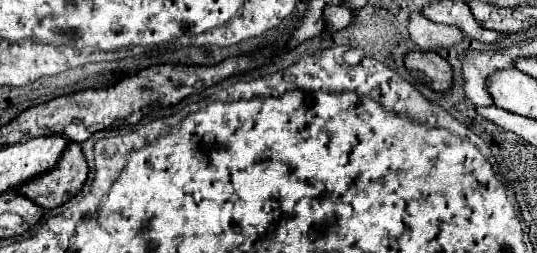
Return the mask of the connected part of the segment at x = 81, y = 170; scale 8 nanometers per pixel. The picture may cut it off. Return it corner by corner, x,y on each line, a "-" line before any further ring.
70,142
56,168
52,168
44,176
36,176
36,180
30,180
28,184
22,184
20,192
38,206
52,210
78,196
86,178
88,164
82,148
80,144

